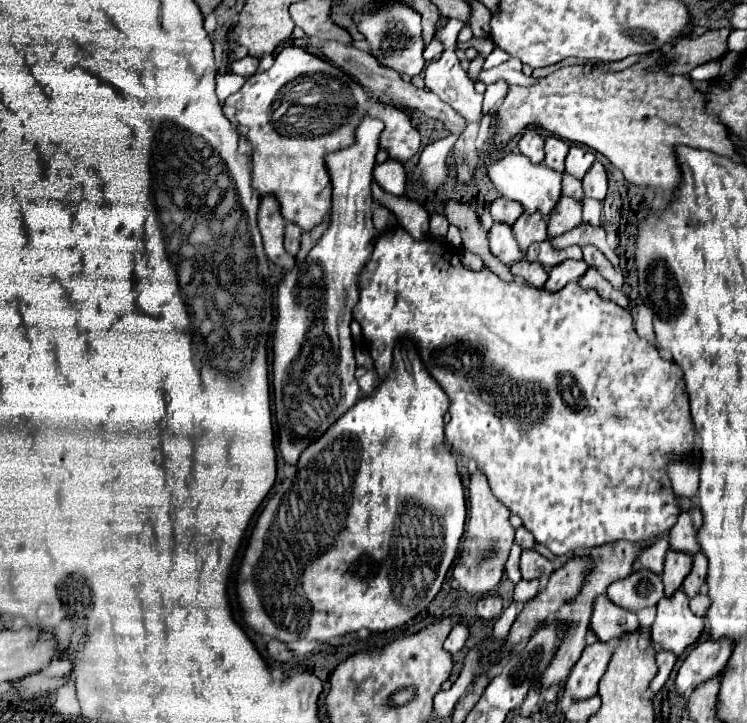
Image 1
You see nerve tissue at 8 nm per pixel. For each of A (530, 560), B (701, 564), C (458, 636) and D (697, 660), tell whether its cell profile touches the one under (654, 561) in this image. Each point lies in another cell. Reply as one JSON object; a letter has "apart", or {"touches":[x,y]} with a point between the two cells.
{"A":"apart","B":"apart","C":"apart","D":"apart"}

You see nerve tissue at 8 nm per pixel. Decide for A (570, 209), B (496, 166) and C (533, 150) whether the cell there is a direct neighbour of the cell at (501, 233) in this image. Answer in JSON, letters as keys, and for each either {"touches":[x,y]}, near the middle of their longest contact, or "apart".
{"A":"apart","B":"apart","C":"apart"}

